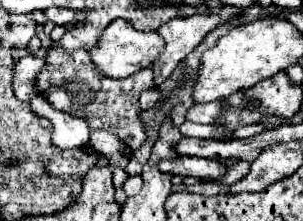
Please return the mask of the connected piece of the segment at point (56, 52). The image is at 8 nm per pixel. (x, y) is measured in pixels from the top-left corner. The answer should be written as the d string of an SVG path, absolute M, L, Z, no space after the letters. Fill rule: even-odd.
M53 42L45 56L45 66L41 74L35 78L35 92L47 98L47 102L61 112L69 112L73 116L85 118L91 130L107 130L115 134L125 146L137 150L145 142L143 122L137 114L139 96L141 92L153 88L153 70L145 68L129 78L109 78L99 74L91 58L85 50L73 50L71 54L65 52L57 42Z

